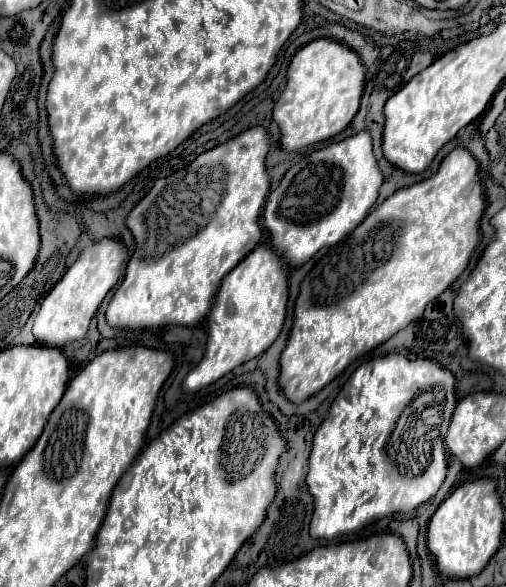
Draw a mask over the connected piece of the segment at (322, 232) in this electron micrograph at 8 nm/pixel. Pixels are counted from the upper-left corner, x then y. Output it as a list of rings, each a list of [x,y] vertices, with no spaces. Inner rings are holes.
[[[359,132],[355,136],[349,136],[347,140],[311,152],[307,160],[303,158],[295,166],[291,166],[289,172],[283,176],[279,188],[267,196],[263,222],[271,234],[273,248],[285,256],[285,262],[297,268],[305,264],[317,250],[339,244],[365,220],[365,216],[369,214],[371,206],[377,200],[381,184],[383,184],[383,172],[379,170],[375,156],[371,152],[369,132]]]

